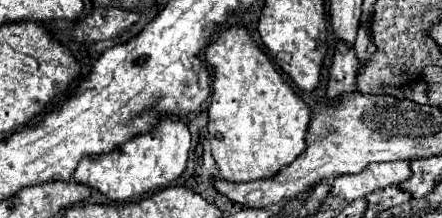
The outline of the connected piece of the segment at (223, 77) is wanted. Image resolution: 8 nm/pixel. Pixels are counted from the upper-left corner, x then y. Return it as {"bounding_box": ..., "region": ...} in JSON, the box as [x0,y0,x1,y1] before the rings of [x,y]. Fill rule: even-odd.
{"bounding_box":[205,25,311,181],"region":[[[233,25],[219,31],[205,49],[205,61],[213,73],[213,93],[209,103],[207,131],[211,137],[213,159],[217,161],[219,173],[227,181],[255,181],[269,179],[281,167],[293,163],[305,149],[307,125],[311,111],[293,87],[287,85],[283,75],[273,67],[269,57],[257,47],[251,33],[243,25]]]}

